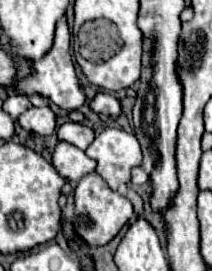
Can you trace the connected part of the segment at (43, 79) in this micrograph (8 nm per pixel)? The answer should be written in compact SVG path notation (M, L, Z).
M61 19L61 21L57 23L55 41L53 41L53 47L49 49L49 53L47 53L43 59L39 59L37 63L27 63L27 65L29 65L35 73L17 83L17 89L19 89L23 95L41 93L41 95L49 97L57 107L67 109L67 111L79 109L81 105L87 103L87 97L85 97L83 89L79 87L77 75L75 75L75 67L73 67L73 61L71 61L71 35L69 35L69 27L67 27L67 21L65 21L65 19Z

